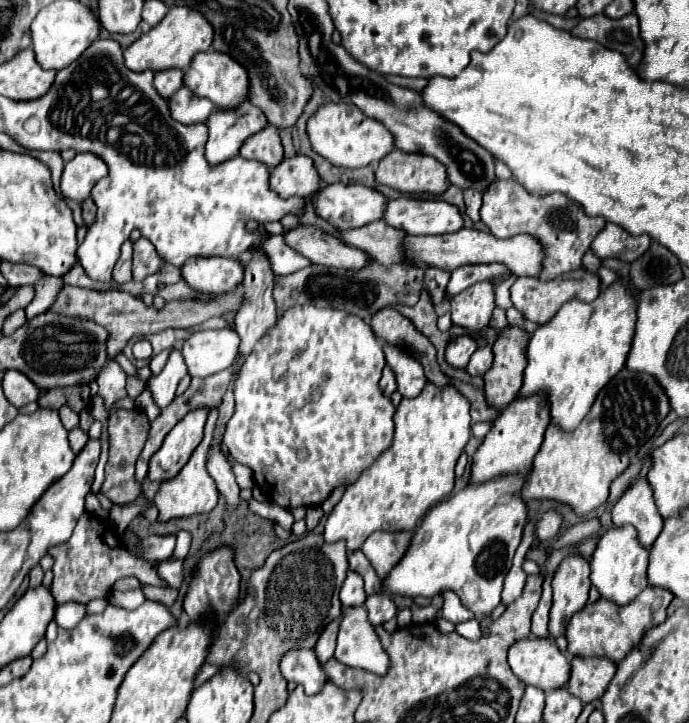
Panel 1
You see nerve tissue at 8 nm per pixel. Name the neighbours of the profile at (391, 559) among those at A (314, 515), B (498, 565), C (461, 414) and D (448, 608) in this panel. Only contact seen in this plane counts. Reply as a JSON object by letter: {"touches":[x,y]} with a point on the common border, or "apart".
{"A":"apart","B":{"touches":[401,556]},"C":{"touches":[385,531]},"D":"apart"}

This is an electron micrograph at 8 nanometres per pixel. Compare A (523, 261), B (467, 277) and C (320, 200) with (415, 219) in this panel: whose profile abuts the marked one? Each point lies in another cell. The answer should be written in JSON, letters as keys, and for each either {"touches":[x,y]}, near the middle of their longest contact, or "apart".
{"A":{"touches":[435,234]},"B":"apart","C":{"touches":[385,210]}}

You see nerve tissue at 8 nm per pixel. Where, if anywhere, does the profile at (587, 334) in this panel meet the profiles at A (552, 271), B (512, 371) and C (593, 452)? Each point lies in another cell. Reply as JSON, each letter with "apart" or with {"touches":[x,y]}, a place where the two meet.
{"A":"apart","B":{"touches":[525,366]},"C":{"touches":[590,407]}}

